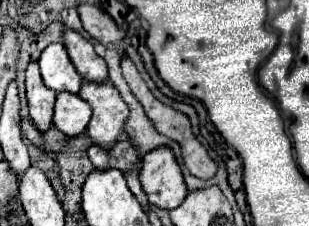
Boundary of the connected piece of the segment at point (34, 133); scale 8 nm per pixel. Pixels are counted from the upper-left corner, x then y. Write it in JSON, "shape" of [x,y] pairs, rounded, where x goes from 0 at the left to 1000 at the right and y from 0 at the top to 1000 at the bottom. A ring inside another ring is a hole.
{"shape":[[[65,518],[65,571],[71,571],[71,588],[78,588],[78,606],[110,642],[110,650],[123,650],[123,659],[136,659],[136,668],[149,668],[142,659],[142,615],[136,615],[136,588],[97,544],[97,535],[84,535],[84,527],[71,527]]]}

